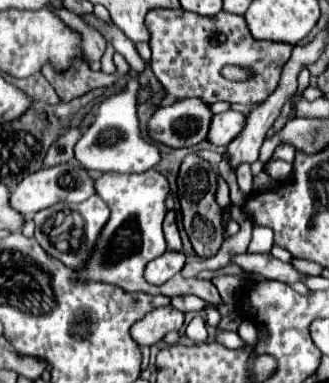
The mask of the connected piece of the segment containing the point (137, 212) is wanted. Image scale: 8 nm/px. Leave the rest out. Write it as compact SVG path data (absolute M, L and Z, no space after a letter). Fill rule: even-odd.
M156 170L142 174L118 174L118 172L102 174L96 180L96 194L108 204L112 214L110 220L104 224L100 236L96 238L90 258L76 270L76 280L104 282L128 292L152 294L154 286L150 286L144 280L144 268L150 260L166 252L162 220L166 216L164 200L168 192L170 192L168 180ZM132 260L146 260L146 262L132 262ZM114 264L118 264L116 284L114 284Z

